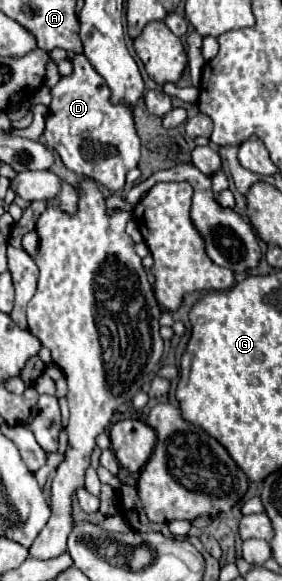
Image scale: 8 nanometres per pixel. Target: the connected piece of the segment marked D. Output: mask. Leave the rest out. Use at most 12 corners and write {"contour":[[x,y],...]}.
{"contour":[[83,53],[51,89],[45,145],[121,191],[141,157],[133,111]]}

